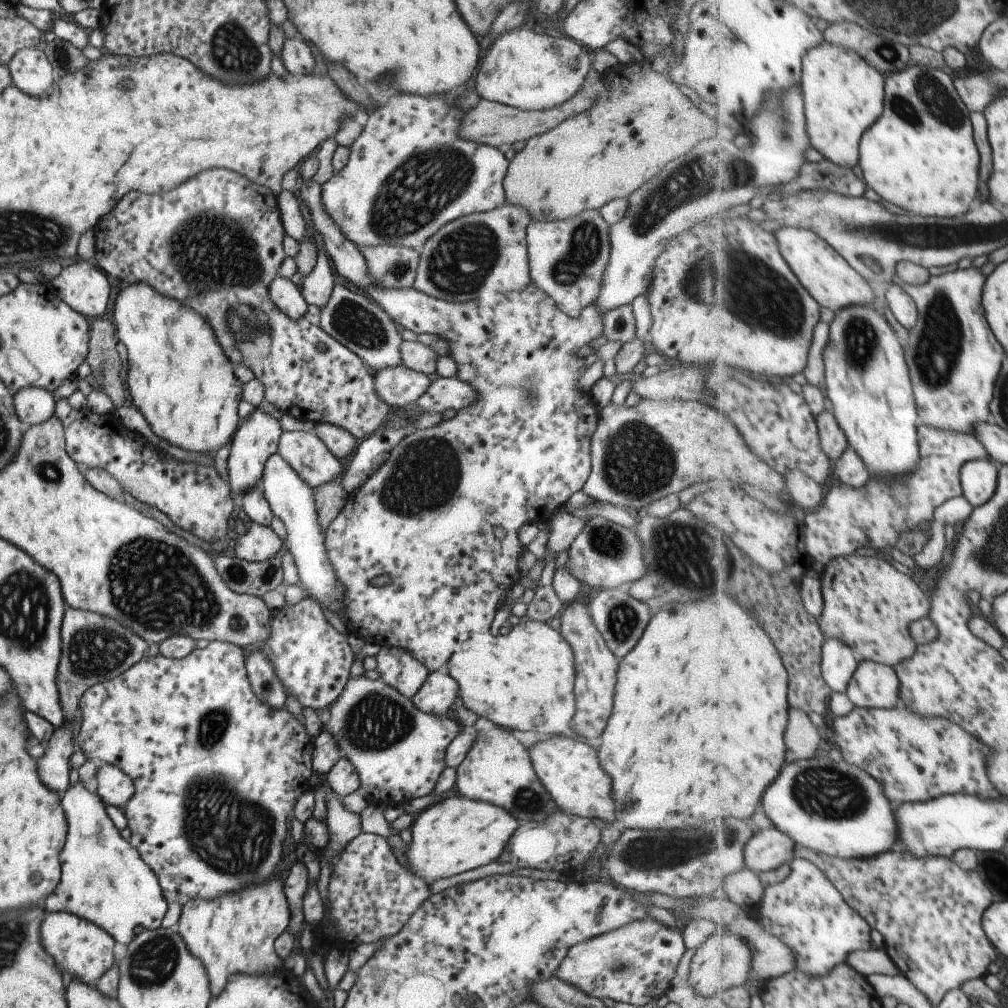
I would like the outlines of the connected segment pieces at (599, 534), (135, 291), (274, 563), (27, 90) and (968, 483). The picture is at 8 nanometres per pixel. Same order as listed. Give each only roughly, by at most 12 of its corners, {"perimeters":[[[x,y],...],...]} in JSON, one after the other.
{"perimeters":[[[603,517],[569,542],[565,570],[589,588],[645,576],[639,538]],[[120,288],[132,406],[159,440],[214,454],[242,384],[211,326]],[[281,553],[260,562],[218,555],[215,572],[237,594],[280,590]],[[41,47],[19,49],[7,66],[13,86],[43,98],[54,72]],[[990,458],[962,468],[964,497],[987,504],[998,488],[1000,467]]]}

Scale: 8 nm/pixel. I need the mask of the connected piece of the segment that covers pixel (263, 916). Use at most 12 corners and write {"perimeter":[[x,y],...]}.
{"perimeter":[[283,880],[189,900],[175,930],[217,996],[281,970]]}

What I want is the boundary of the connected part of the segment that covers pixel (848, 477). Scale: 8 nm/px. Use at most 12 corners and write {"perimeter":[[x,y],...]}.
{"perimeter":[[853,448],[834,463],[834,475],[849,488],[863,488],[871,472]]}

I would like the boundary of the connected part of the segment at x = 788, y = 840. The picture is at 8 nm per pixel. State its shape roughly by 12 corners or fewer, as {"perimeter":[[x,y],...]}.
{"perimeter":[[760,831],[744,849],[755,874],[777,870],[795,859],[790,836]]}

